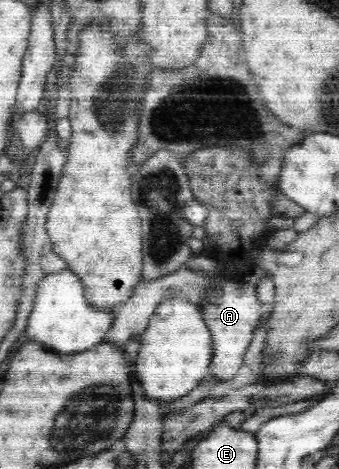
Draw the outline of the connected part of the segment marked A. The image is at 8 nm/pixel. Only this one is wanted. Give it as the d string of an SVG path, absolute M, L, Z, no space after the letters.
M219 280L215 281L215 293L211 302L204 307L204 320L213 338L213 357L210 371L213 379L231 381L243 365L243 357L253 341L253 333L261 319L261 302L257 297L255 284L245 281Z

